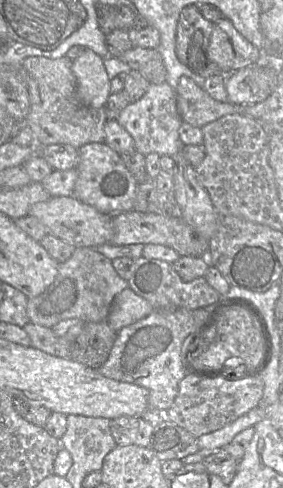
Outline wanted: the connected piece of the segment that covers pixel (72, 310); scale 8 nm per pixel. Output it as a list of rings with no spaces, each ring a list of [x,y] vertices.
[[[94,247],[76,248],[71,257],[59,264],[54,281],[38,296],[28,299],[29,322],[52,328],[60,321],[76,318],[84,323],[107,321],[116,295],[128,287],[112,265],[112,260]]]

